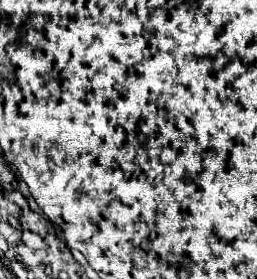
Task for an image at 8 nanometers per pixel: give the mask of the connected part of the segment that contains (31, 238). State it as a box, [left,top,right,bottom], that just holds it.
[21,230,47,250]

